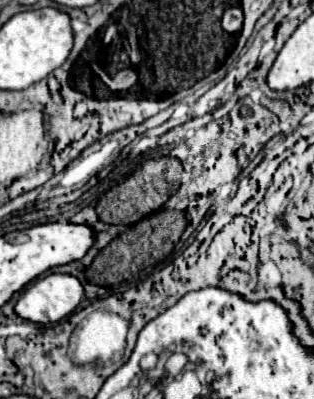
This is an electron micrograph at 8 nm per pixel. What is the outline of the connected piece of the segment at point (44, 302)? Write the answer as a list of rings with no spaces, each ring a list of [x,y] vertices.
[[[51,273],[35,281],[15,303],[19,317],[33,323],[55,323],[71,315],[81,303],[85,289],[75,275]]]

